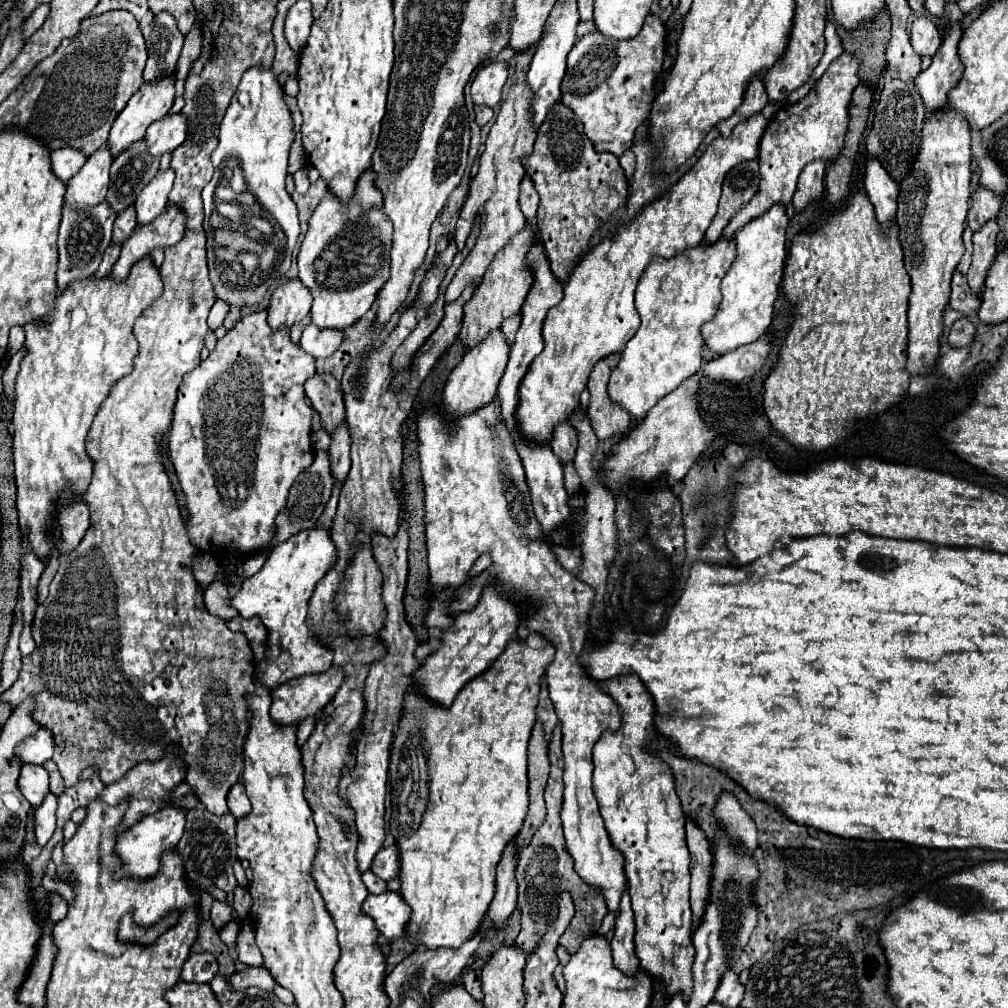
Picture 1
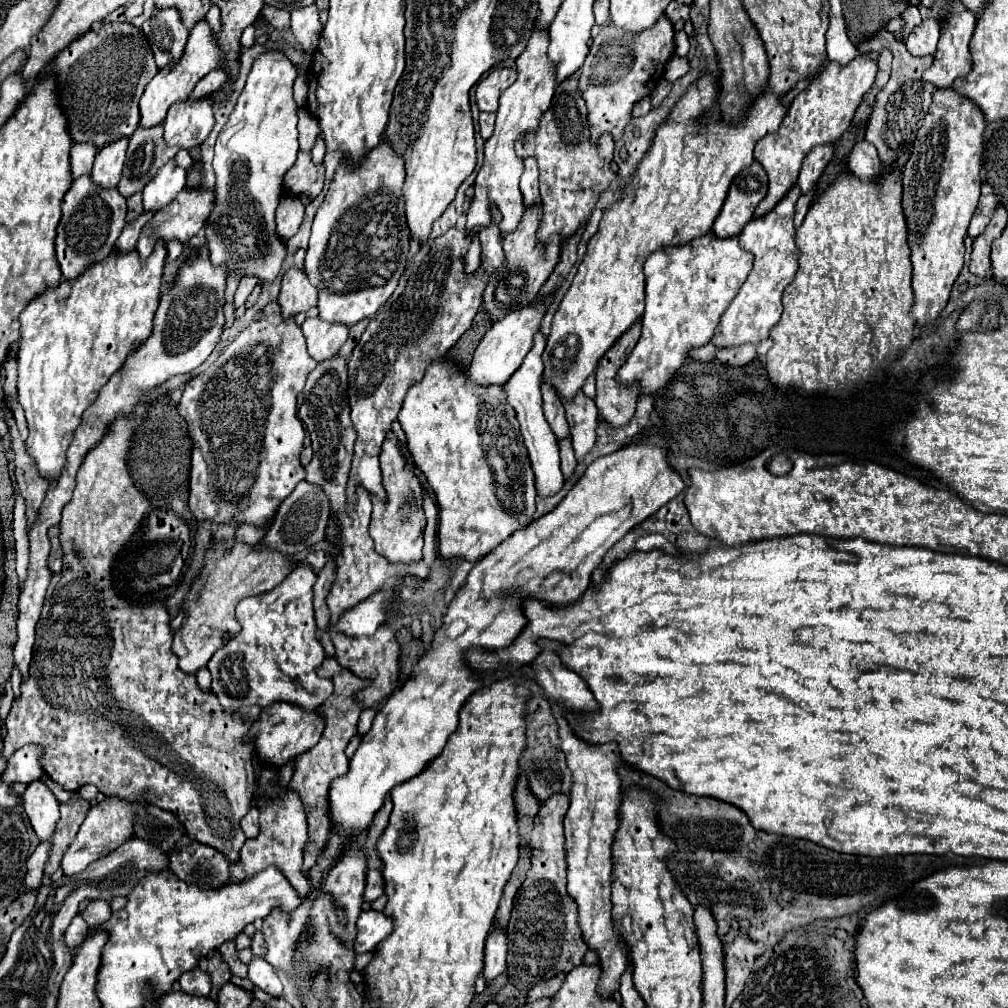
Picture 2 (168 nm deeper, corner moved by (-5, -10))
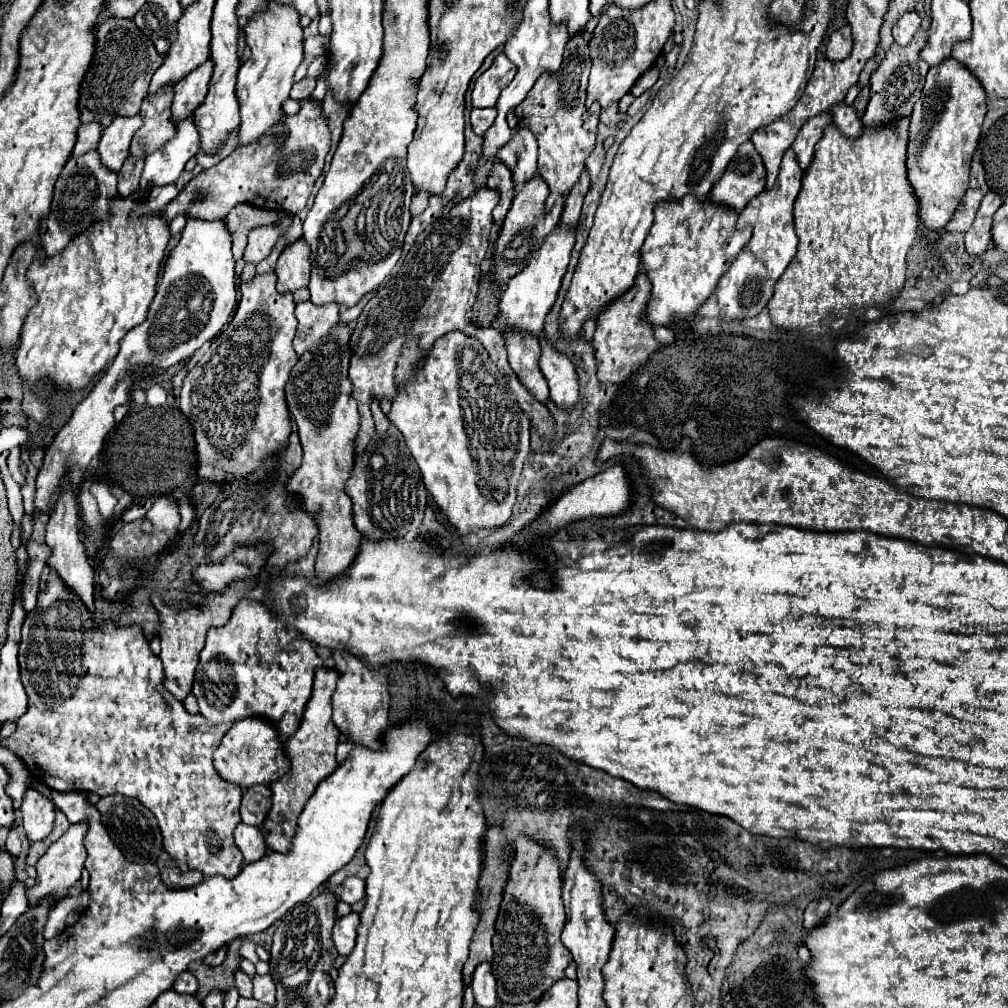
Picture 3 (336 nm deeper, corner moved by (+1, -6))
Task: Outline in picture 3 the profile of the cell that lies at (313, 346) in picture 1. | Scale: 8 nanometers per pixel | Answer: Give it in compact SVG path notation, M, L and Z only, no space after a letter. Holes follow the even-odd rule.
M302 302L296 306L298 332L294 338L296 354L304 354L312 344L322 340L338 322L338 304L316 306L312 302Z

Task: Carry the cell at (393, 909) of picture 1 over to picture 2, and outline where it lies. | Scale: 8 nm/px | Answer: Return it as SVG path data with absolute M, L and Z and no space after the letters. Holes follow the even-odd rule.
M366 910L356 922L356 940L354 940L354 952L370 952L380 940L384 940L390 934L390 918L376 910Z

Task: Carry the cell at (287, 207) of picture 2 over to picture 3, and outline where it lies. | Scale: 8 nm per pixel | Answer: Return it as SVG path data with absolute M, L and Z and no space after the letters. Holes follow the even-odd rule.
M280 212L280 220L276 224L250 230L248 246L246 246L246 252L244 252L244 262L250 262L250 264L262 262L270 254L270 250L274 248L276 240L286 232L286 228L290 224L292 224L292 214Z

